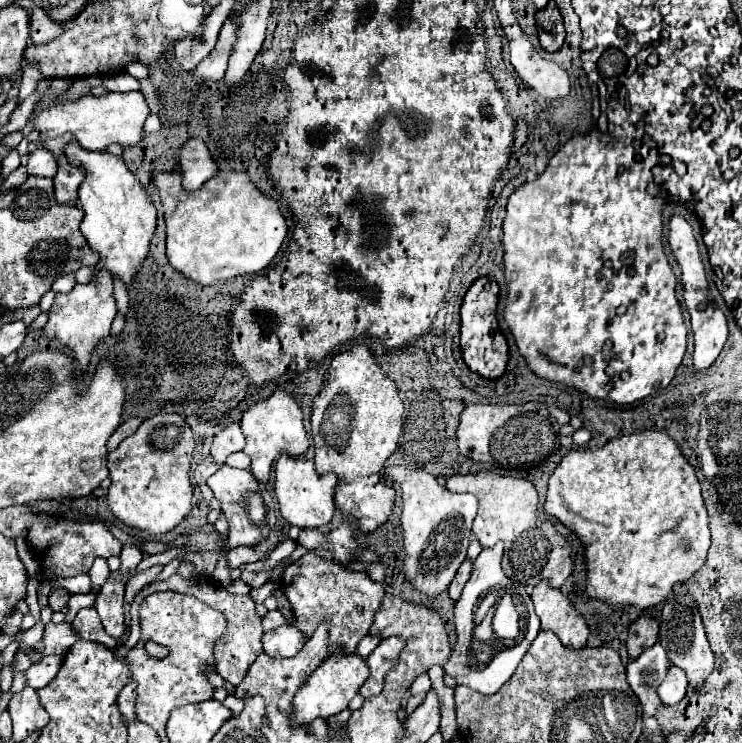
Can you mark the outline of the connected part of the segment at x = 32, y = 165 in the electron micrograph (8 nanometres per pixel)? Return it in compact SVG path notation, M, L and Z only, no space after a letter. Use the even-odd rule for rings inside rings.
M34 150L28 164L28 174L32 176L46 176L46 178L52 178L56 174L56 158L48 152L48 150Z

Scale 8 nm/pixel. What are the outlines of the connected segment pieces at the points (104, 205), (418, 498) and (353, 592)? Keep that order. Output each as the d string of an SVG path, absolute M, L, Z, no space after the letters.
M76 138L66 146L64 154L86 174L84 182L78 188L78 198L86 214L80 230L88 244L100 254L100 262L94 274L100 268L106 268L112 276L118 276L128 286L148 254L150 238L156 230L156 208L150 202L150 196L138 176L128 170L120 156L114 156L110 152L86 150L78 144Z
M392 466L386 474L402 490L402 532L404 532L404 572L406 578L426 596L436 596L448 588L458 564L466 558L466 548L472 534L472 522L478 510L478 500L472 494L454 494L438 484L434 474L414 466Z
M306 552L304 556L300 556L296 562L288 564L286 566L286 576L282 574L282 590L286 594L286 598L290 600L292 604L292 610L294 610L294 616L296 616L296 622L294 626L300 628L302 632L306 632L306 636L310 636L314 632L314 628L322 622L322 620L330 620L332 626L330 626L330 654L334 652L334 648L338 646L344 646L346 652L354 652L358 642L368 634L372 622L374 622L374 616L376 612L380 610L380 604L382 604L382 598L386 594L384 590L384 584L378 584L378 582L372 582L370 576L366 572L354 572L354 570L348 570L344 566L338 566L336 562L328 562L324 558L320 558L318 554L314 552Z

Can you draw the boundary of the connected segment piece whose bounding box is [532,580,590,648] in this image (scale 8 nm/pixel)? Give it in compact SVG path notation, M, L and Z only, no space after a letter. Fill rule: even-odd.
M540 580L532 590L532 602L542 630L552 630L564 646L586 646L590 628L584 616L576 612L572 600L564 596L560 588L552 588L548 580Z

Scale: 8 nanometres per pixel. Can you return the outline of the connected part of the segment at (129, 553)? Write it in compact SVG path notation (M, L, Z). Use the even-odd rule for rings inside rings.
M123 545L119 556L121 565L118 571L125 577L130 576L136 571L138 564L143 559L143 553L131 545Z

